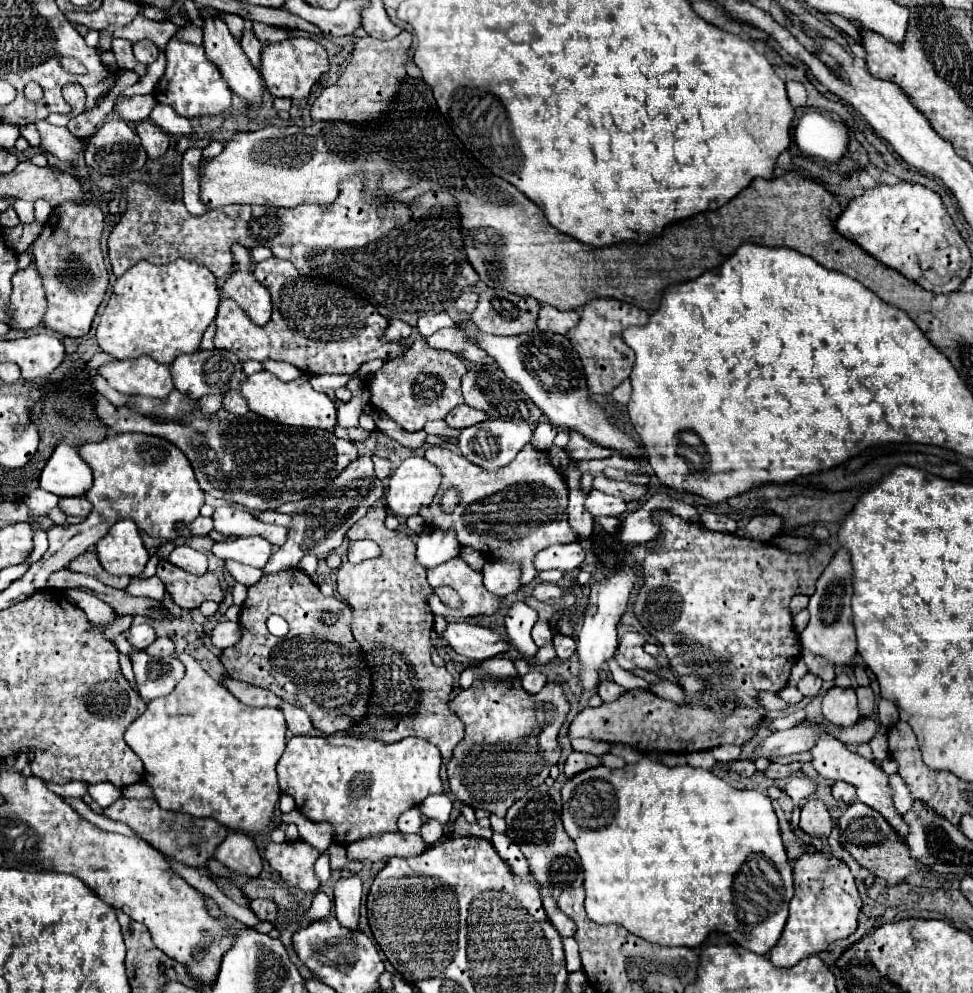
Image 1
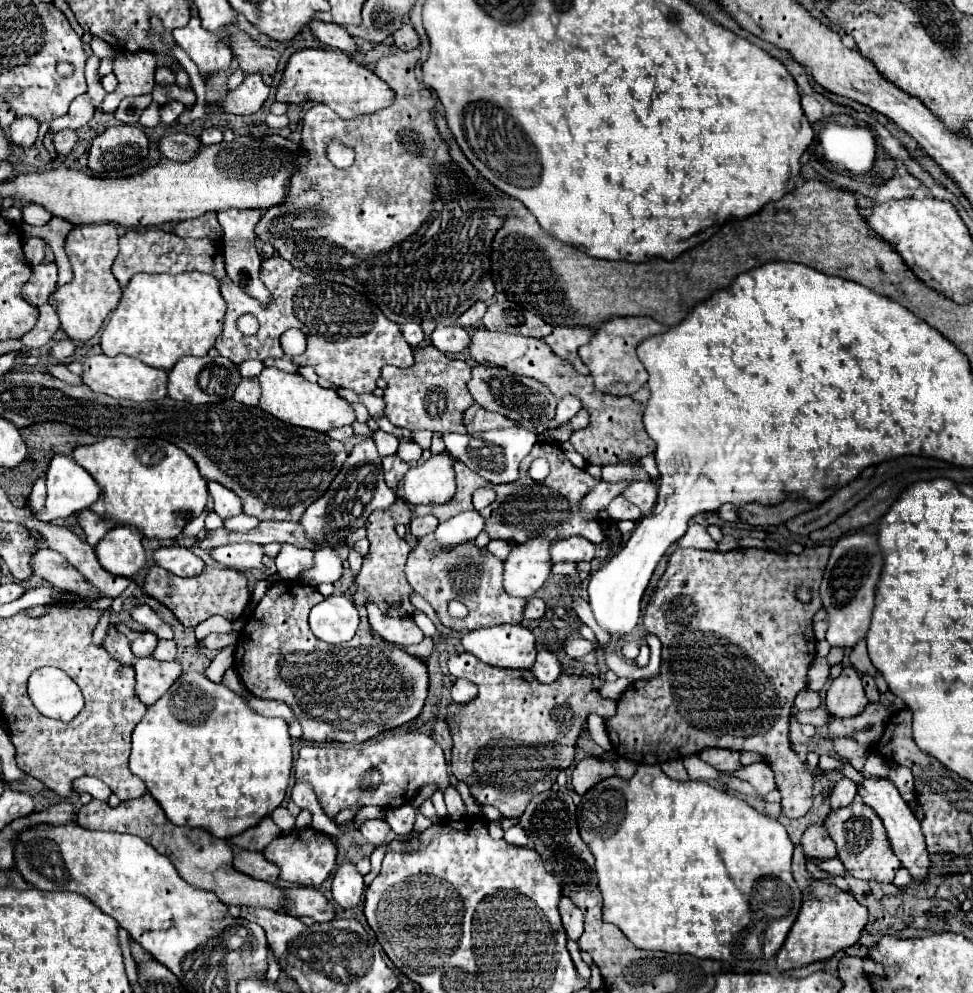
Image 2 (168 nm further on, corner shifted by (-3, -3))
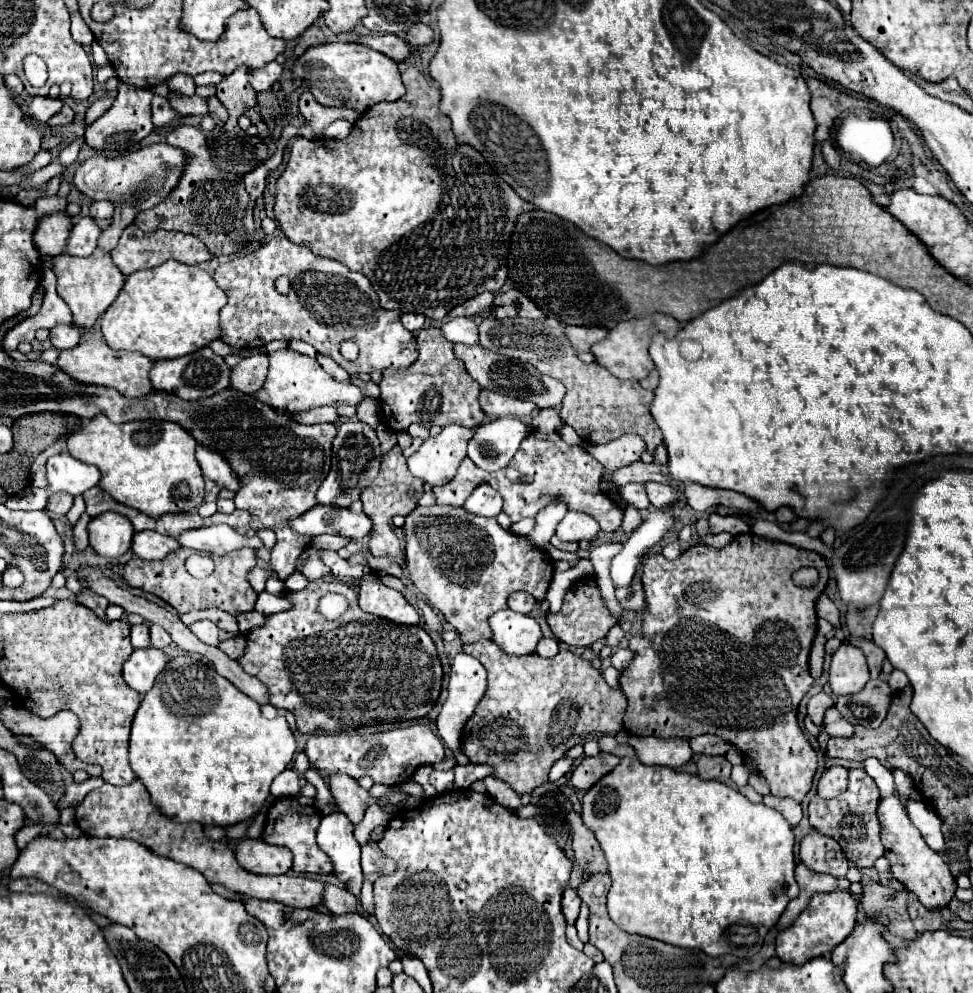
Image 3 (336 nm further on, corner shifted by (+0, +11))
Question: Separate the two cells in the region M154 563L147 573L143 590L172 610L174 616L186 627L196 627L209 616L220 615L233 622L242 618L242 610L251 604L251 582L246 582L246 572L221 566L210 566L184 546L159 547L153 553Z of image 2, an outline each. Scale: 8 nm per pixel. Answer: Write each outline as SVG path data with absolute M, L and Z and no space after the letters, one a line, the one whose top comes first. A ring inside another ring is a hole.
M184 546L159 547L153 554L155 565L182 578L200 576L207 566L202 558Z
M154 565L147 573L143 590L172 610L174 616L186 627L196 627L209 616L220 615L233 622L242 618L242 610L251 604L251 582L246 582L246 572L221 566L205 566L200 576L182 578L160 566Z

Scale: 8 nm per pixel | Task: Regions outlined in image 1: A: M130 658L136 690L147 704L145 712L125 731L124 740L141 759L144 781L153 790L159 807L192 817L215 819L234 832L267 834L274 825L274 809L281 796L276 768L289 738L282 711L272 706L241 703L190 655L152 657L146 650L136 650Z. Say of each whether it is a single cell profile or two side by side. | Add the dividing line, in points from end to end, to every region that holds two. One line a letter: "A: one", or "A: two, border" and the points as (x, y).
A: two, border (175, 654), (184, 665), (184, 675), (167, 694), (153, 698), (147, 703)

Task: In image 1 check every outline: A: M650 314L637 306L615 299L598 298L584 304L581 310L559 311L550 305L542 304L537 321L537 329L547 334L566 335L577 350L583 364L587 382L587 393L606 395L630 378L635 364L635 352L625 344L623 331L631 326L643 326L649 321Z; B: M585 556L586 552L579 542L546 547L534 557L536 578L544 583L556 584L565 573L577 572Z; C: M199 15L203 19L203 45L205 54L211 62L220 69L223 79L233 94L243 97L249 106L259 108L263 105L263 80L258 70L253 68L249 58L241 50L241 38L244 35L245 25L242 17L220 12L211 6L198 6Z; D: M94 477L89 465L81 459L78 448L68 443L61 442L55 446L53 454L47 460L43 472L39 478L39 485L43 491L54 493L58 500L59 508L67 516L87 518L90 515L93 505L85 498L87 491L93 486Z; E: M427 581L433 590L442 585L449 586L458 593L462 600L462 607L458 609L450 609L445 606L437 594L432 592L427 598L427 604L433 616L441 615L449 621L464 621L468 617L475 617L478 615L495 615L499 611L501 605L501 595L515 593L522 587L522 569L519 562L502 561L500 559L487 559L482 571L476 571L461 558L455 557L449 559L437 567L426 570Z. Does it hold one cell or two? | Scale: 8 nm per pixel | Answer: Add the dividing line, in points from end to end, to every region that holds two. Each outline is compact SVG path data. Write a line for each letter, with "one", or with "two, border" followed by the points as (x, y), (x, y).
A: two, border (578, 310), (579, 322), (567, 335)
B: two, border (537, 572), (549, 568), (556, 568), (565, 572)
C: two, border (221, 13), (219, 15), (228, 27), (230, 34), (239, 43)
D: two, border (84, 496), (70, 496), (57, 498)
E: two, border (482, 571), (482, 583), (484, 586), (491, 592), (500, 595)

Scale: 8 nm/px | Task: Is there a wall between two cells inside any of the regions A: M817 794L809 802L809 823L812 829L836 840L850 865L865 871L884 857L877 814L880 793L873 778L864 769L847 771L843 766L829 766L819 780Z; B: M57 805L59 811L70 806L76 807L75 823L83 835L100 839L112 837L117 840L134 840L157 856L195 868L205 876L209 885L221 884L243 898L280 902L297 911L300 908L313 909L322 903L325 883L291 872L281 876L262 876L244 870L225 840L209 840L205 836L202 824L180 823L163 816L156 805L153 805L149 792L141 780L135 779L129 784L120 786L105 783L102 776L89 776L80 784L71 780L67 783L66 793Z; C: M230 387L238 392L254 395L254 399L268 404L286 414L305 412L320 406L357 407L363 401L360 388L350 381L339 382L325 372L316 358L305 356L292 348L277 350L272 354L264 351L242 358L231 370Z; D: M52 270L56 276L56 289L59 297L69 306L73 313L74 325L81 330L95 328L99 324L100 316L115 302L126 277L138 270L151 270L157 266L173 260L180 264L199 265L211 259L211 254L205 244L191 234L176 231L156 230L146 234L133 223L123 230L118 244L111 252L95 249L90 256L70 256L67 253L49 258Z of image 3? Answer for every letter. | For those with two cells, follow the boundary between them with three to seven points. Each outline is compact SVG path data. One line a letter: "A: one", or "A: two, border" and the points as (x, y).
A: two, border (848, 771), (846, 788), (839, 795), (829, 798), (817, 795)
B: two, border (105, 783), (94, 788), (76, 807)
C: two, border (268, 354), (269, 364), (266, 377), (262, 386), (253, 394)
D: two, border (110, 252), (112, 262), (126, 276)

